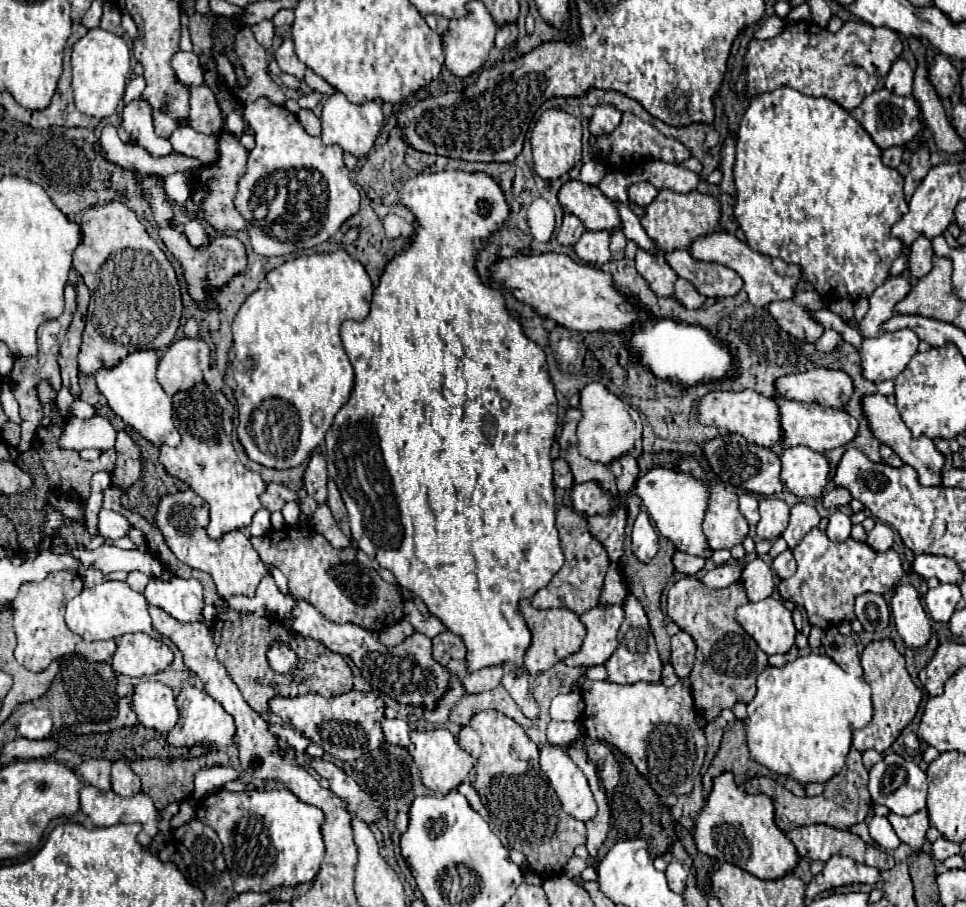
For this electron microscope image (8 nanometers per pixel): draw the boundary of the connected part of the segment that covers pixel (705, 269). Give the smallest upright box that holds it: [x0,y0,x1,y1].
[664,249,742,297]

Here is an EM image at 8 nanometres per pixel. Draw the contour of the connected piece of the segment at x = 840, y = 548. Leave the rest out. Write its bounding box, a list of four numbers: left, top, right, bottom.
[778,527,904,631]

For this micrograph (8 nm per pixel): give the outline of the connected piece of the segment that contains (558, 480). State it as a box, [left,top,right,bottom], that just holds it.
[554,457,574,489]

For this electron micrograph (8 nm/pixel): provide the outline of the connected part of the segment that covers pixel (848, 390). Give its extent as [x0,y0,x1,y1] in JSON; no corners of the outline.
[776,369,854,409]

